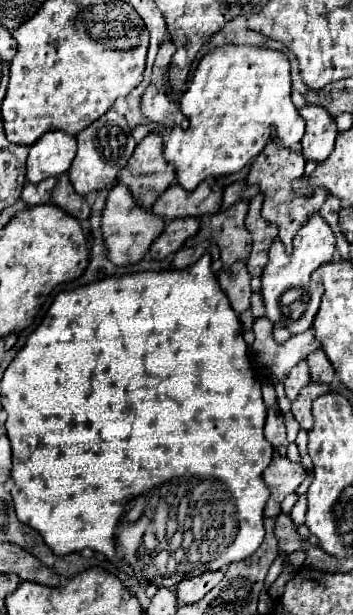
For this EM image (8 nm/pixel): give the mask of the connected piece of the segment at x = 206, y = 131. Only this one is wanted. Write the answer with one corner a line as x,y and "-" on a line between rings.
223,46
209,52
199,62
189,90
179,102
181,112
189,120
189,128
173,128
163,150
165,160
175,166
177,182
191,192
209,176
239,172
265,148
271,126
277,128
277,138
285,148
299,144
305,122
291,102
289,88
289,60
277,50

